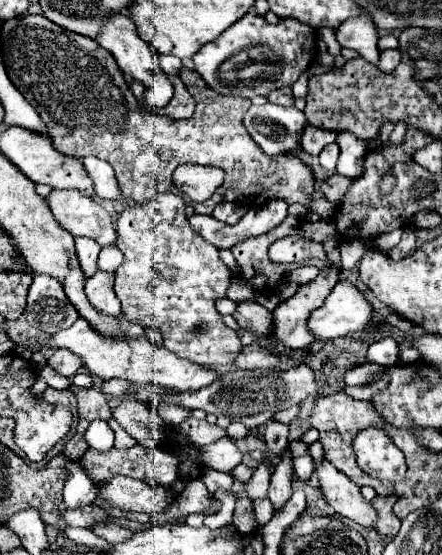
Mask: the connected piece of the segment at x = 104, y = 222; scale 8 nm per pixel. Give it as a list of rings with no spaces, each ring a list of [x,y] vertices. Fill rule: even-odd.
[[[77,189],[51,191],[45,197],[55,221],[67,229],[73,237],[91,237],[101,247],[111,247],[117,241],[107,211],[89,197],[83,197]]]

